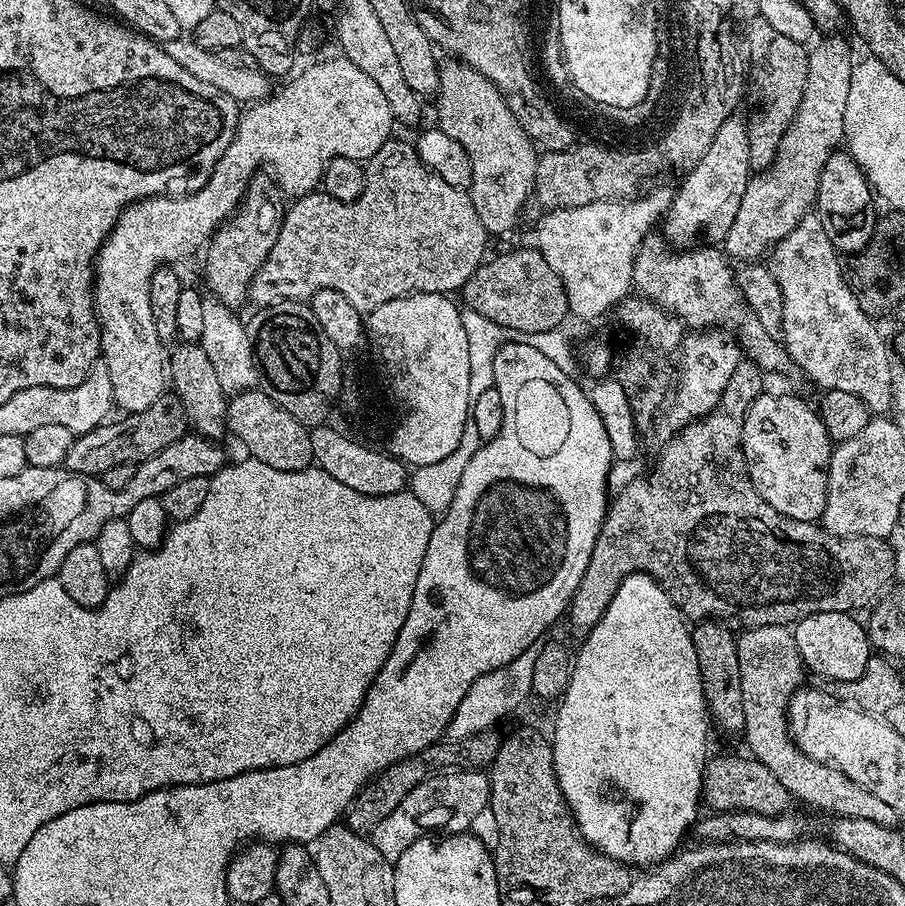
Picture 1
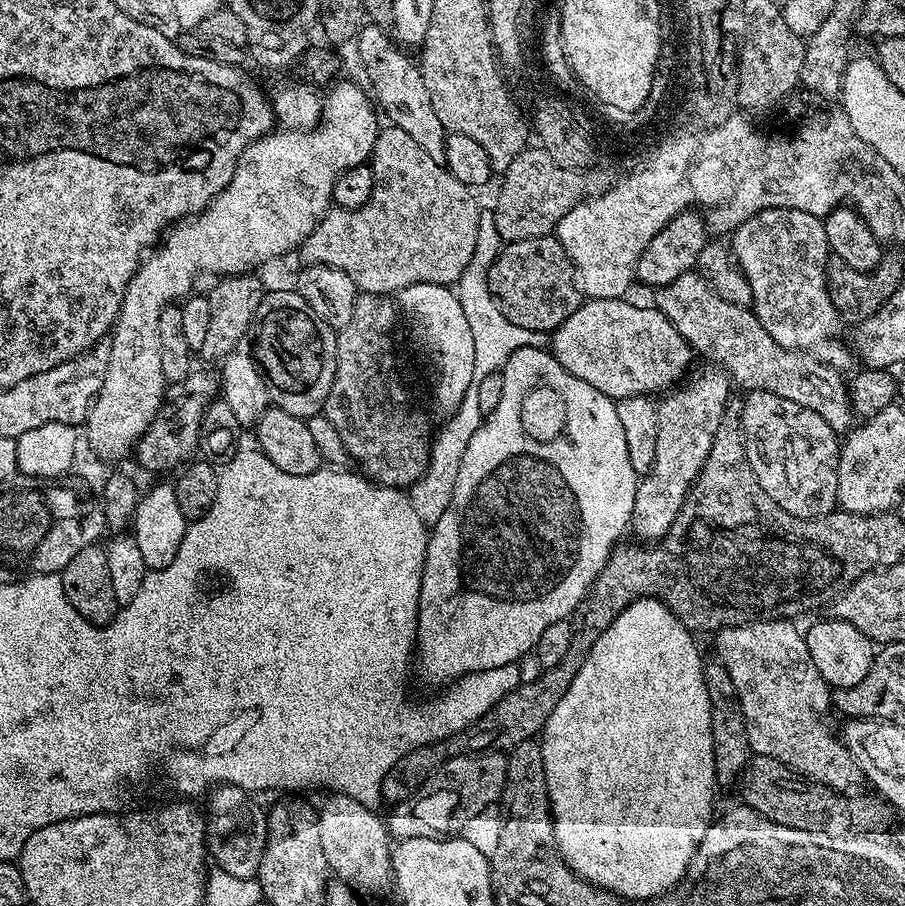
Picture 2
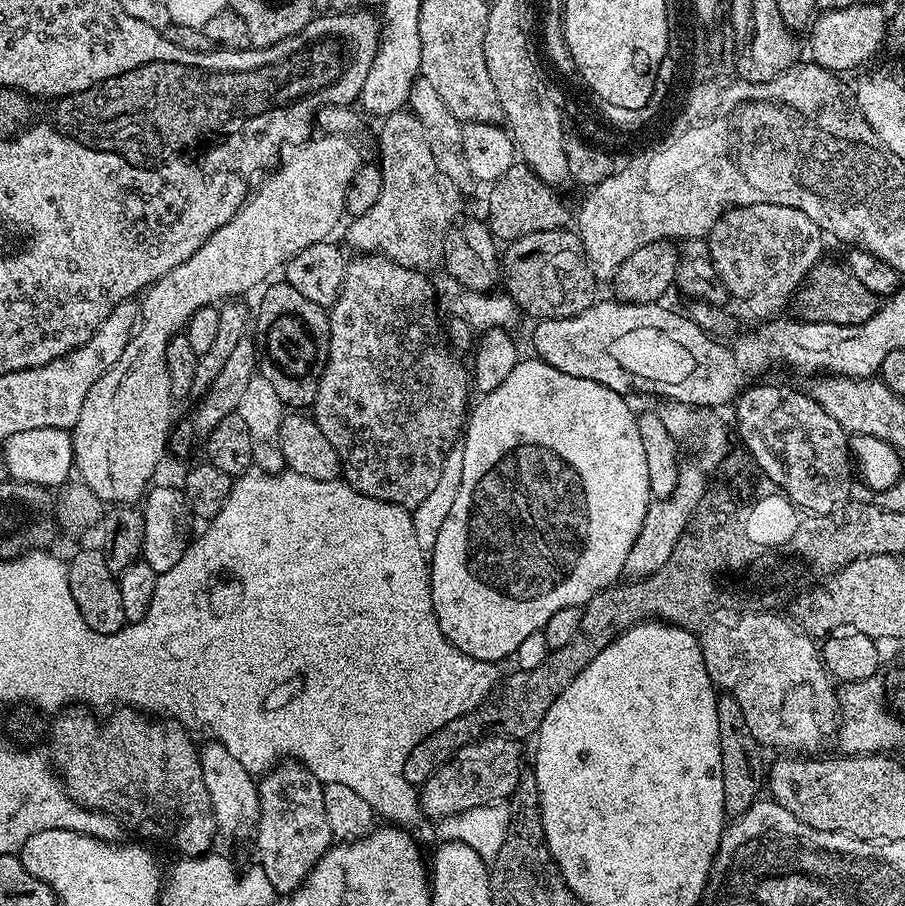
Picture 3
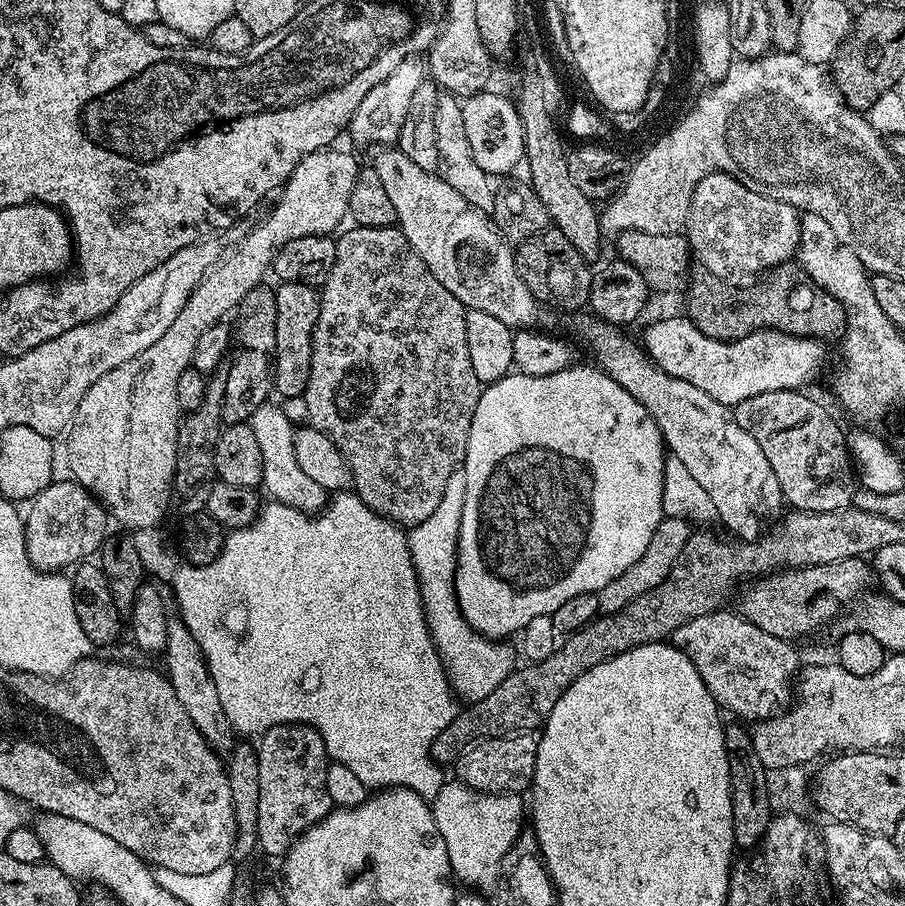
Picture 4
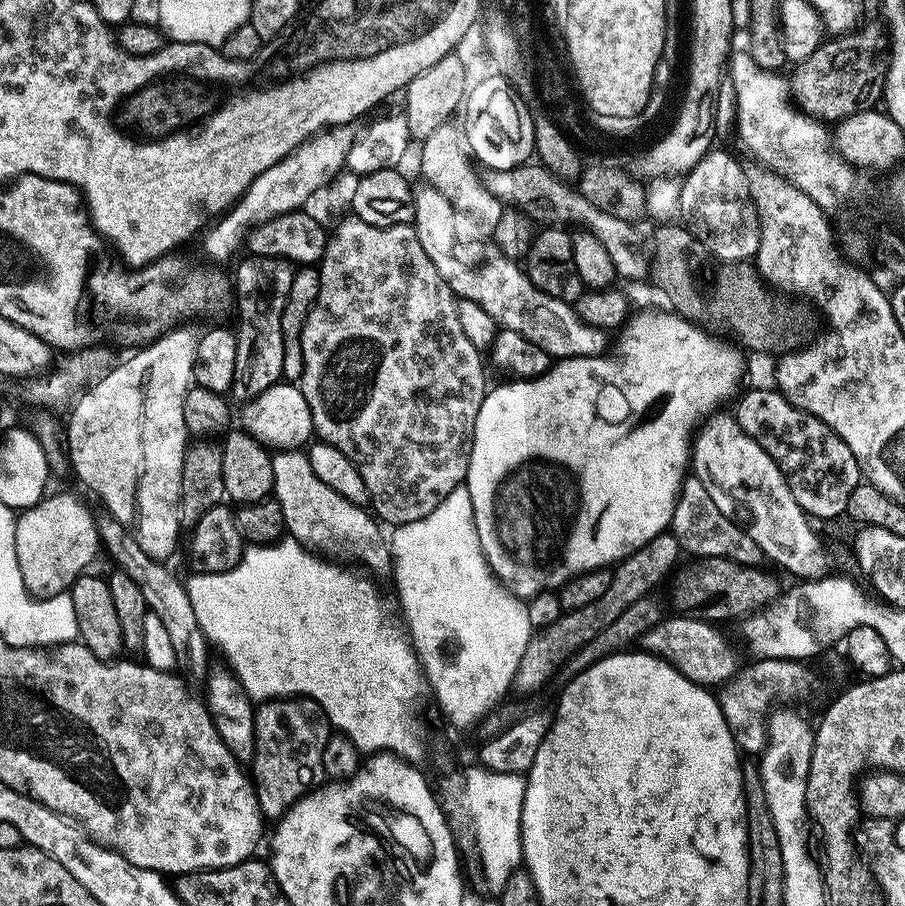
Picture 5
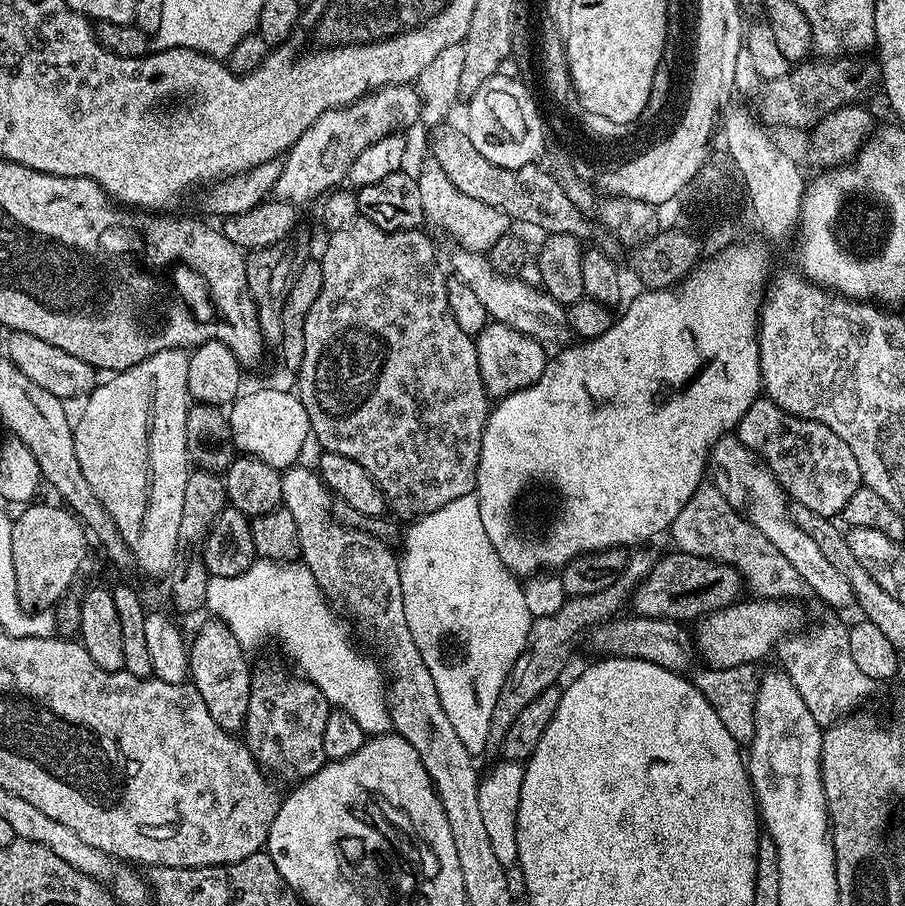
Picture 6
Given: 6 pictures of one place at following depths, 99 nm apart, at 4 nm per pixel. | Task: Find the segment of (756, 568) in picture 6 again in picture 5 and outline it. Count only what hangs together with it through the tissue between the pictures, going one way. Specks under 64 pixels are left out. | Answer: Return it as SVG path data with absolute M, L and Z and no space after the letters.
M688 474L684 477L684 485L680 487L680 495L676 498L676 509L670 525L672 535L678 538L681 549L685 553L693 552L699 558L723 556L725 560L733 560L739 564L759 565L762 553L757 548L754 538L746 534L744 529L714 506L714 498L706 494L706 486L698 482L698 478Z

